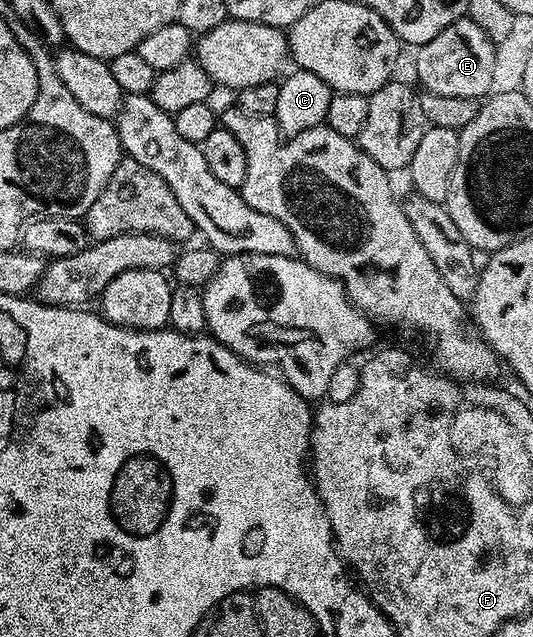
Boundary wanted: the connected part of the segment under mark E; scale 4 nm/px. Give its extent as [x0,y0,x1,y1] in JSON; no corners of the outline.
[417,19,496,99]

